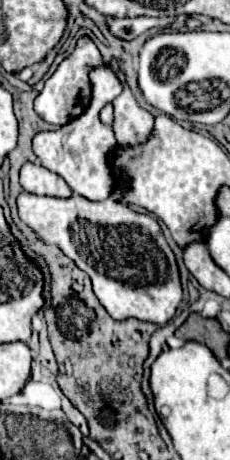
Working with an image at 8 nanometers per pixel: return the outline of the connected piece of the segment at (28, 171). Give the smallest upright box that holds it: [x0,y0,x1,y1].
[21,162,73,198]

